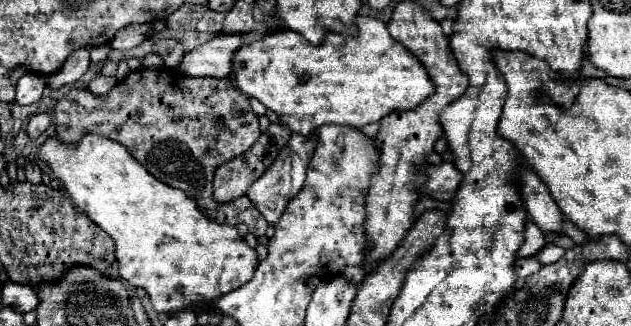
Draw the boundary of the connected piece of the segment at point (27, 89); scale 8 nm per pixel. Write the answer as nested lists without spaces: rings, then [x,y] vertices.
[[[26,72],[18,82],[16,82],[16,102],[18,104],[34,104],[40,100],[42,90],[46,88],[46,80],[40,74]]]

